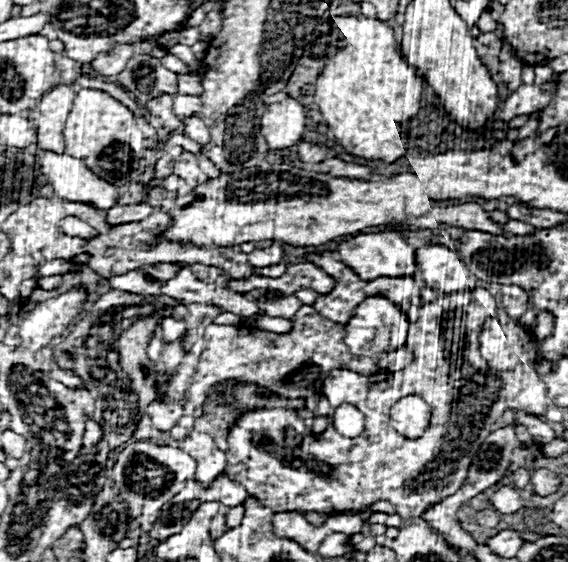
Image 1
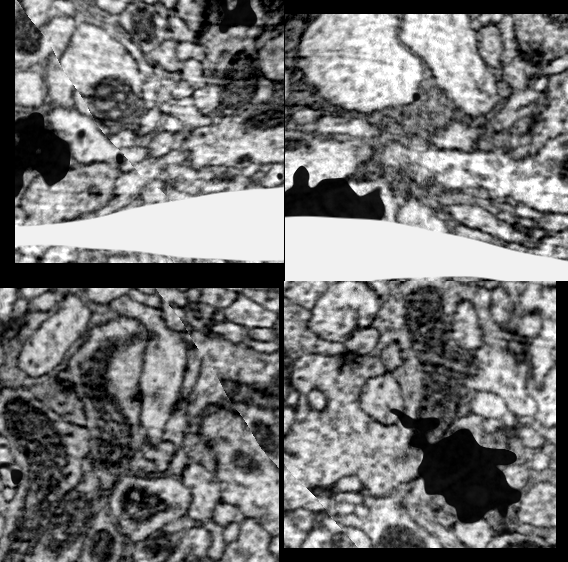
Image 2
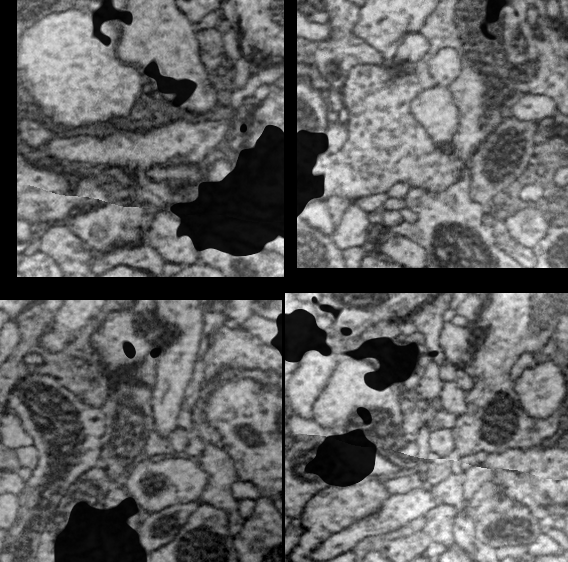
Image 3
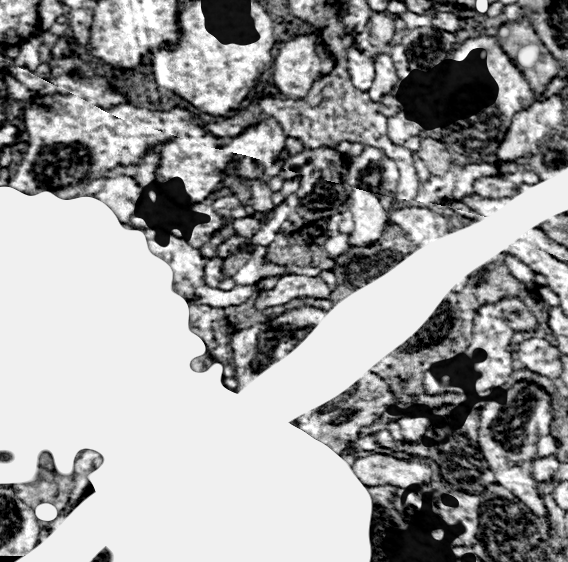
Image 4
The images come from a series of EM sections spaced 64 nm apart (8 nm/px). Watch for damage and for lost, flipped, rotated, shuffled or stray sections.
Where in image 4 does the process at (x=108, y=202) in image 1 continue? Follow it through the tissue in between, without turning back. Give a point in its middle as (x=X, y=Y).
(x=528, y=129)

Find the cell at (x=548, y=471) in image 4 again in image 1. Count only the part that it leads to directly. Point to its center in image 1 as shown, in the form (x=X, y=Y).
(x=13, y=445)

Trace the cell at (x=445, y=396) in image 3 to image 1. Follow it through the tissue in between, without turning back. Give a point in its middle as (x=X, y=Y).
(x=195, y=130)

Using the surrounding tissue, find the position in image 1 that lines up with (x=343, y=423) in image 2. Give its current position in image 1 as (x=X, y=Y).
(x=373, y=441)

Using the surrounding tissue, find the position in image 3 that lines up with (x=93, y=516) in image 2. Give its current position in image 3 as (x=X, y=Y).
(x=106, y=495)

